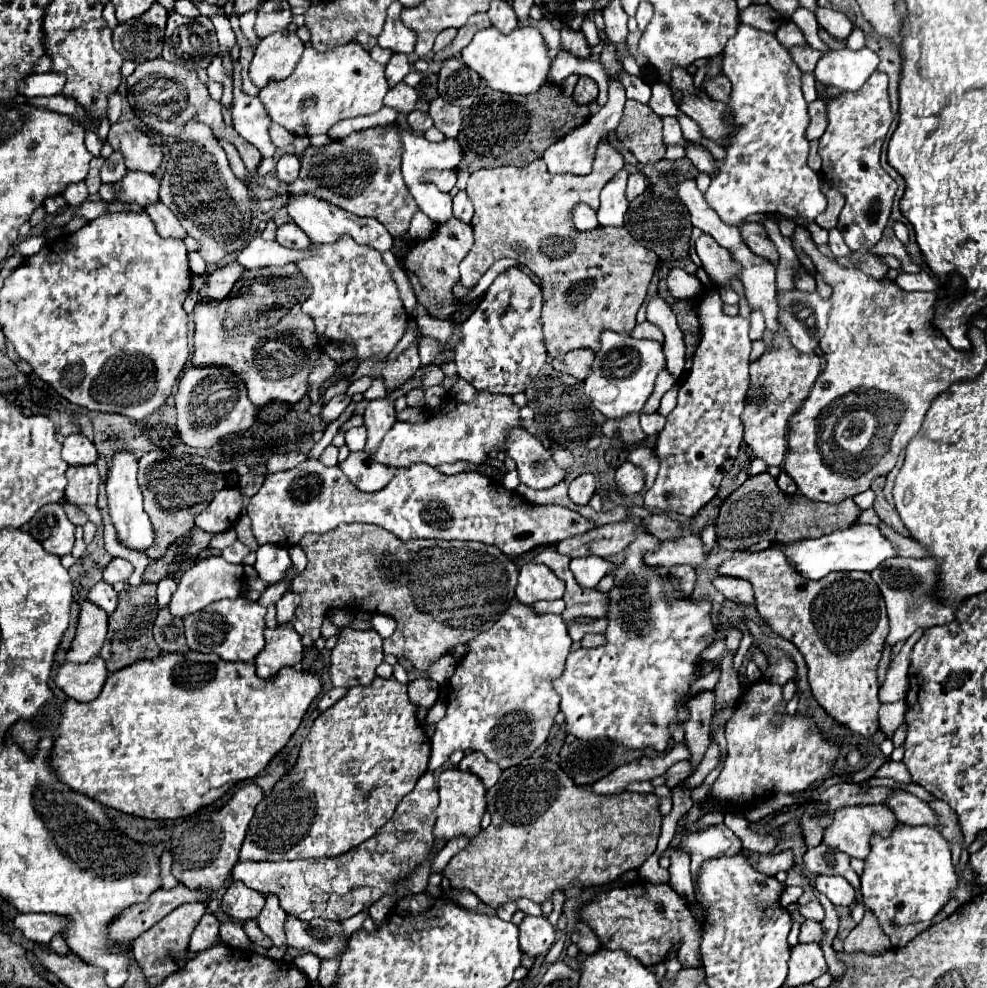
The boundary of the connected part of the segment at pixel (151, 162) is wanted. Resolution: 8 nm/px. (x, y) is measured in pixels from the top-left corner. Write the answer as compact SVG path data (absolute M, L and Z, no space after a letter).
M118 122L110 126L108 144L122 152L128 170L140 170L154 174L162 164L162 150L146 132L136 128L132 122Z

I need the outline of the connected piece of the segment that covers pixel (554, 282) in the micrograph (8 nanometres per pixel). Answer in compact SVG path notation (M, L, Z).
M600 142L594 168L588 176L576 174L550 174L546 170L544 160L534 160L526 168L516 166L500 166L490 170L478 170L470 174L466 194L474 204L474 218L470 222L474 230L474 246L468 256L460 264L460 284L466 288L474 288L484 276L484 272L500 258L514 258L534 272L540 280L540 290L544 296L542 306L542 330L544 344L550 358L562 356L570 350L590 348L598 352L600 332L612 330L628 336L636 326L636 312L646 298L648 284L658 266L656 252L640 246L626 228L596 228L590 232L580 232L574 228L572 210L578 204L588 204L597 211L600 205L600 190L606 182L624 168L624 158L618 154L608 142Z

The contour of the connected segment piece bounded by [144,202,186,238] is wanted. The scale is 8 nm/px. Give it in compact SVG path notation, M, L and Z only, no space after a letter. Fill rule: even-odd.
M156 202L146 206L144 210L164 238L186 238L186 230L182 228L182 224L178 224L178 218L170 212L170 208L166 208L166 204Z

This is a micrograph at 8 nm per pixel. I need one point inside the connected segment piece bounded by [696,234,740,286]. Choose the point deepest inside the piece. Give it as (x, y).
(717, 261)

